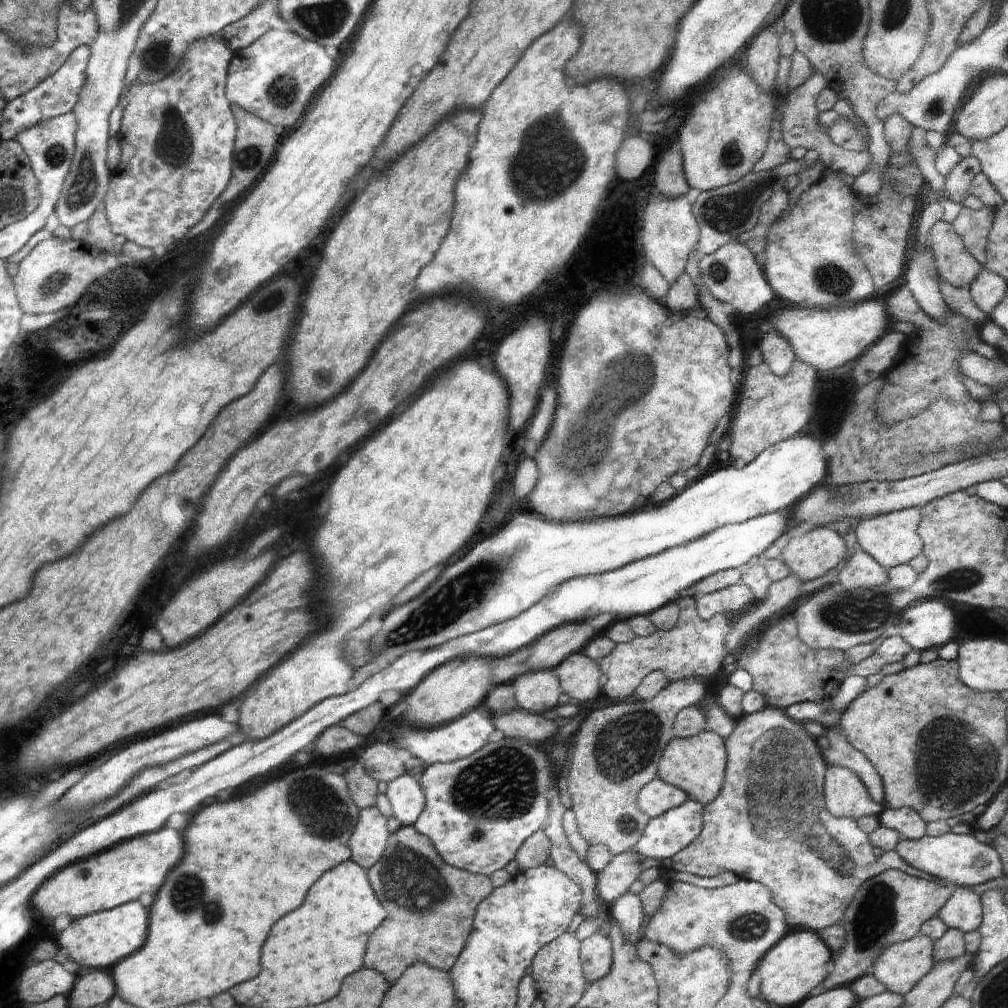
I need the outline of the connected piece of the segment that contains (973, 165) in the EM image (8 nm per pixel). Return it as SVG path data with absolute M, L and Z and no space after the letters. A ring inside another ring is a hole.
M972 155L962 158L958 165L946 176L947 198L963 204L976 177L981 172L980 162Z

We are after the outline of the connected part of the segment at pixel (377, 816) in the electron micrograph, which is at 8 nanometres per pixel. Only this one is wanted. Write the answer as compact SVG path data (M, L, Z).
M376 804L362 809L362 820L358 820L358 832L354 832L354 840L350 848L354 848L354 862L368 870L385 854L390 834L386 828L386 818L378 812Z

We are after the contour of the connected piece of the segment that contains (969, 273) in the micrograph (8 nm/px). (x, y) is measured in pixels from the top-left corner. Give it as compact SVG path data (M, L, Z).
M938 222L929 232L929 250L943 282L955 288L969 288L984 271L984 266L968 252L952 224Z

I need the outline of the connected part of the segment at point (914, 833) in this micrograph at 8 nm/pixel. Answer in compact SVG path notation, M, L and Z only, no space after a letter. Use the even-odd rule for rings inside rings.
M885 807L884 811L880 814L880 826L886 829L894 830L900 834L901 839L920 839L925 836L926 822L916 813L913 809L905 807L902 809L890 809Z

